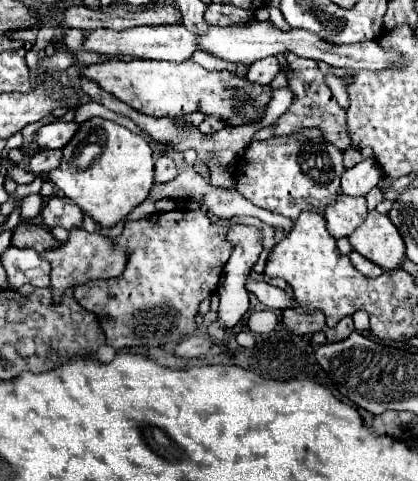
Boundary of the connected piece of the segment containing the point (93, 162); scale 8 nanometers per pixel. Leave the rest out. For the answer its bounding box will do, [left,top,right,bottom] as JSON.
[49,118,153,226]

